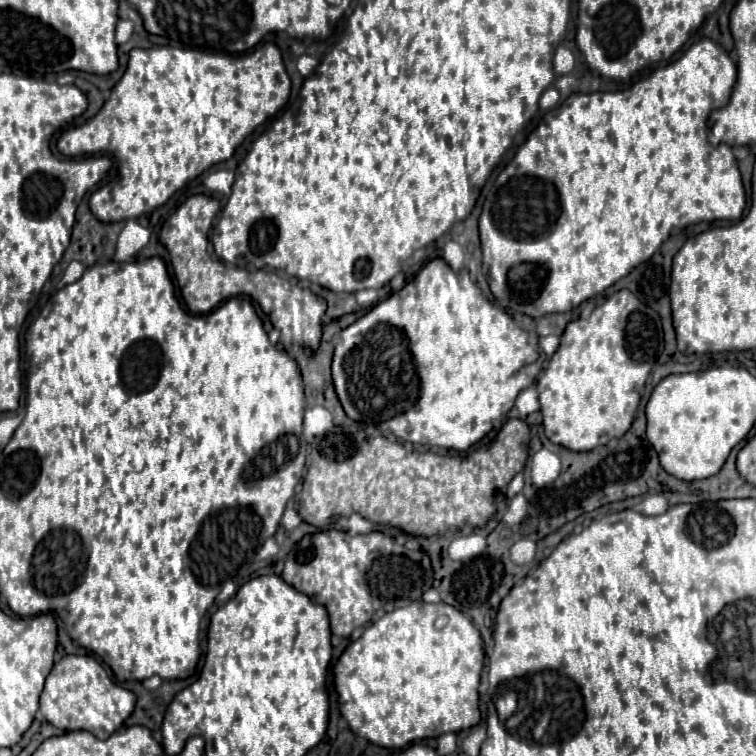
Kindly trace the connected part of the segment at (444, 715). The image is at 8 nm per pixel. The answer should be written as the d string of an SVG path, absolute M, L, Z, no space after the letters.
M410 602L409 604L396 608L394 612L384 614L380 620L376 620L370 628L364 630L362 638L352 642L344 654L340 656L340 660L334 666L334 684L338 690L338 704L340 704L340 714L346 718L346 722L350 724L352 732L378 744L384 748L406 748L408 744L416 742L416 740L426 740L426 738L438 738L446 732L462 732L468 730L476 724L480 724L480 708L478 708L478 686L480 686L480 676L482 676L482 668L484 668L484 646L482 646L482 638L480 632L474 628L474 624L460 612L454 610L454 606L446 603L425 603Z

